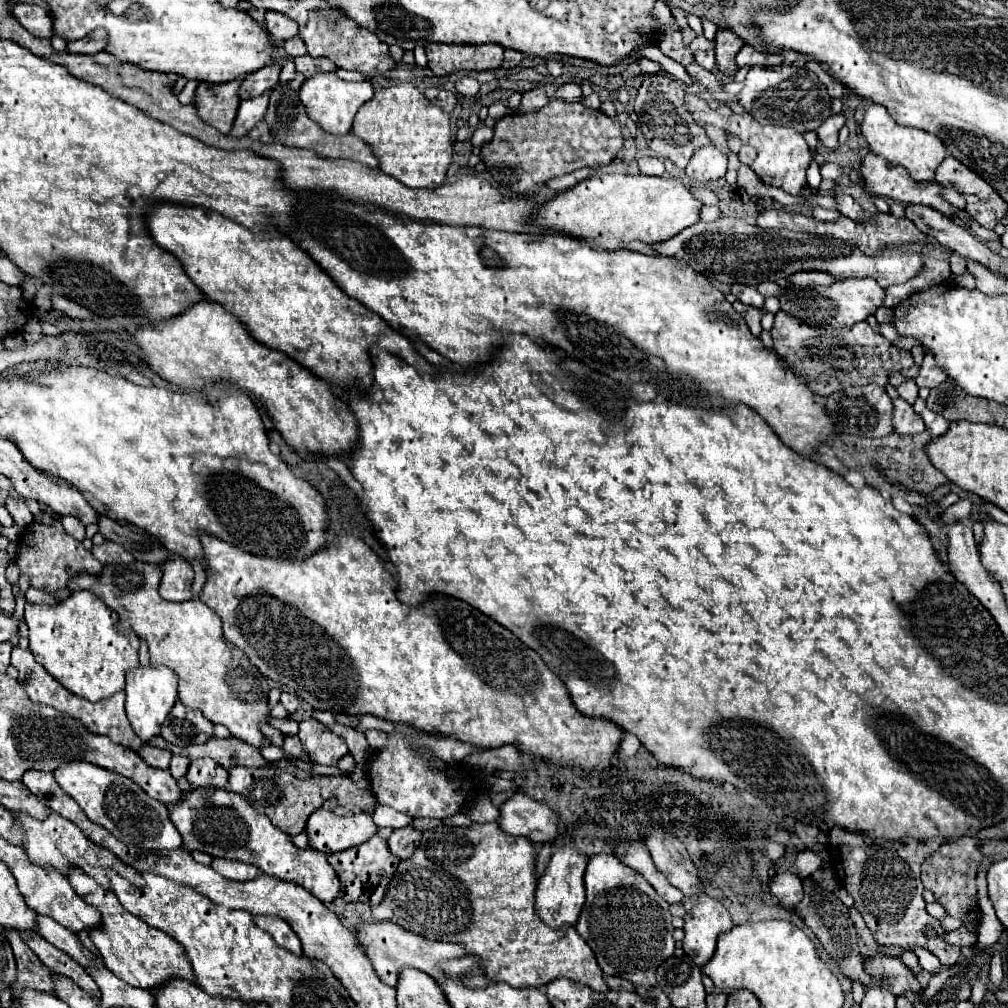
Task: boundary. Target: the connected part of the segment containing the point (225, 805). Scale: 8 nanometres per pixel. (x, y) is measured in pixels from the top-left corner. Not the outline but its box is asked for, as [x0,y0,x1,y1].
[167,787,341,903]

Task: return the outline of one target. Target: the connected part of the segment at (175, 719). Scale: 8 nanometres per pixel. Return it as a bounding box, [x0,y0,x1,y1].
[161,701,213,747]

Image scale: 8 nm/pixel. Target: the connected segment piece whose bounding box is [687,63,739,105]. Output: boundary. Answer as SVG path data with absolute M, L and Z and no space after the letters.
M693 63L693 65L687 67L687 73L689 73L691 77L695 77L699 83L703 83L703 85L713 93L713 99L715 99L715 101L725 103L725 105L731 105L731 103L737 105L737 103L739 103L739 97L737 97L737 95L731 95L731 93L725 93L725 91L723 91L723 83L721 83L711 71L707 71L707 69L699 67L697 63Z

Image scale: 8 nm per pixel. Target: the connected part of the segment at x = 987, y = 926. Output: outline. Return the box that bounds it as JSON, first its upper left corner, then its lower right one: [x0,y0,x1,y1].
[975,865,1003,953]

